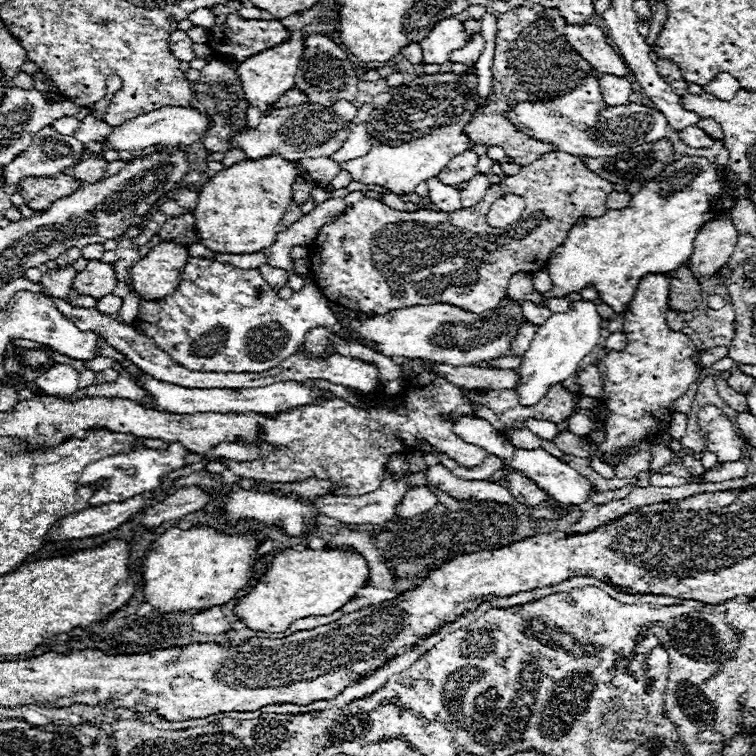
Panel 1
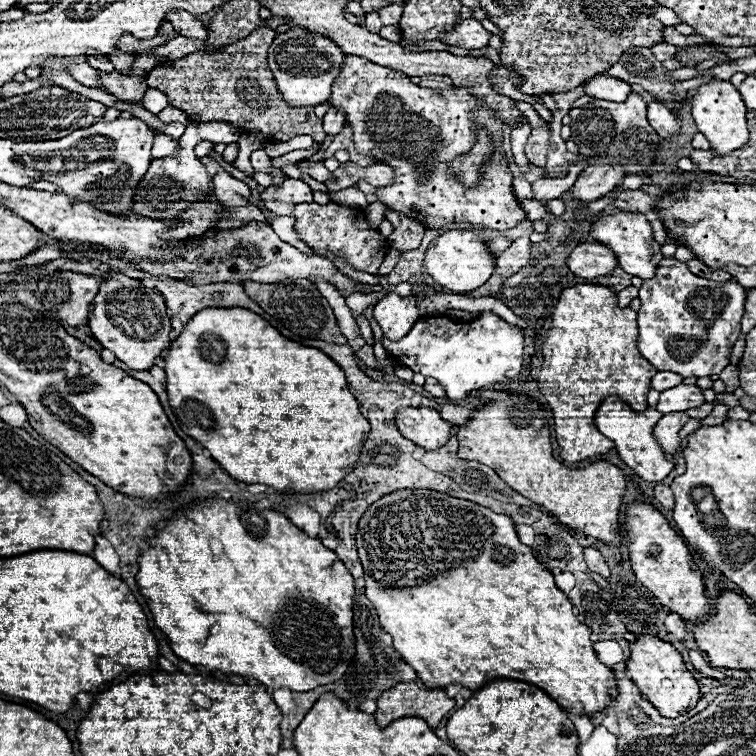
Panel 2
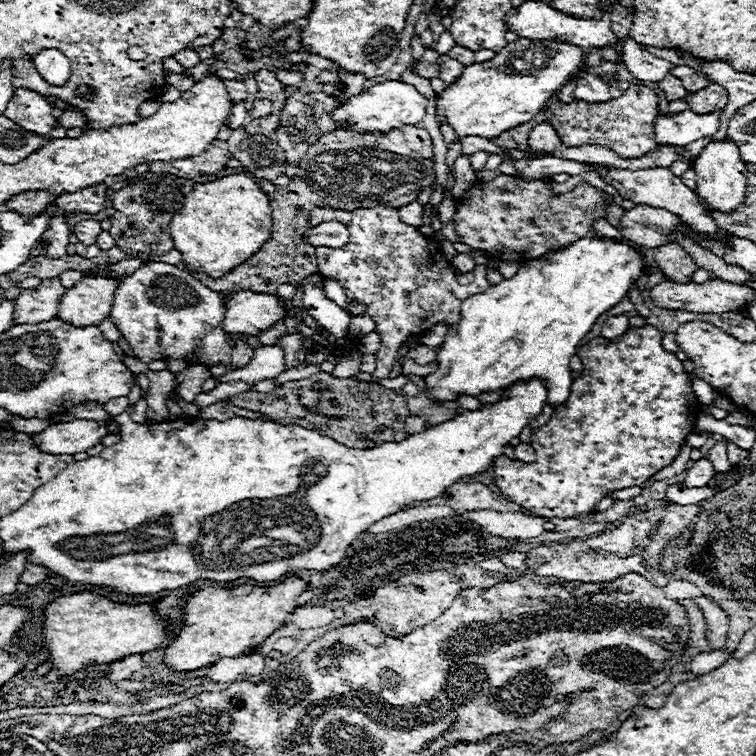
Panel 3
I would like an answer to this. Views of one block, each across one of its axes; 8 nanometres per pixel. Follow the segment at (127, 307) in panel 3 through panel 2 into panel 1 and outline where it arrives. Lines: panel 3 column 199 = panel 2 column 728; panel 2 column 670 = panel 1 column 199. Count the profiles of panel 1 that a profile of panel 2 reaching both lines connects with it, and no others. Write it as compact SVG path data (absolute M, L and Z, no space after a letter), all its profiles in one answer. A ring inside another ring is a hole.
M190 258L180 274L174 294L160 300L142 300L136 314L136 330L152 338L180 366L196 372L232 372L248 370L260 372L278 366L284 358L292 356L302 344L306 332L314 326L330 326L340 330L338 320L332 316L326 300L312 278L306 278L306 288L296 292L286 302L256 302L256 286L250 286L250 270L234 268L230 264L210 262L206 258Z

